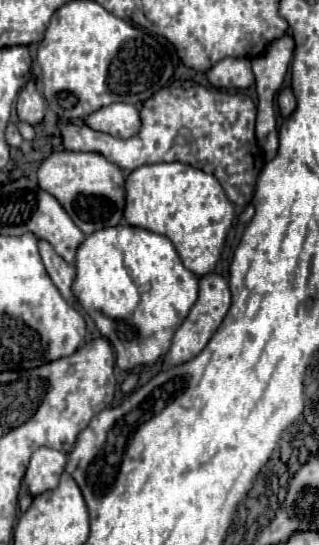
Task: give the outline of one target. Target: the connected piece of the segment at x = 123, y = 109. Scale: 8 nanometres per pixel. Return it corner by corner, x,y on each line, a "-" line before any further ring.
112,103
88,115
84,123
92,127
94,131
102,131
120,139
128,139
128,137
134,137
140,129
140,113
134,105

